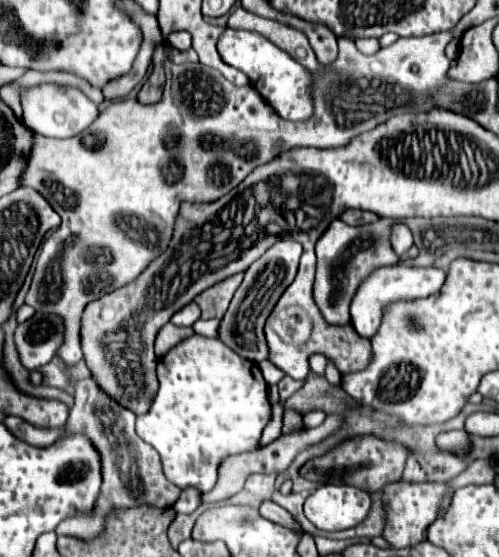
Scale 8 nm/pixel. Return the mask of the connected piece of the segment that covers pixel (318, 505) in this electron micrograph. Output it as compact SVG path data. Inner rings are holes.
M319 486L305 500L305 516L327 532L345 530L365 520L371 508L371 496L353 486Z

